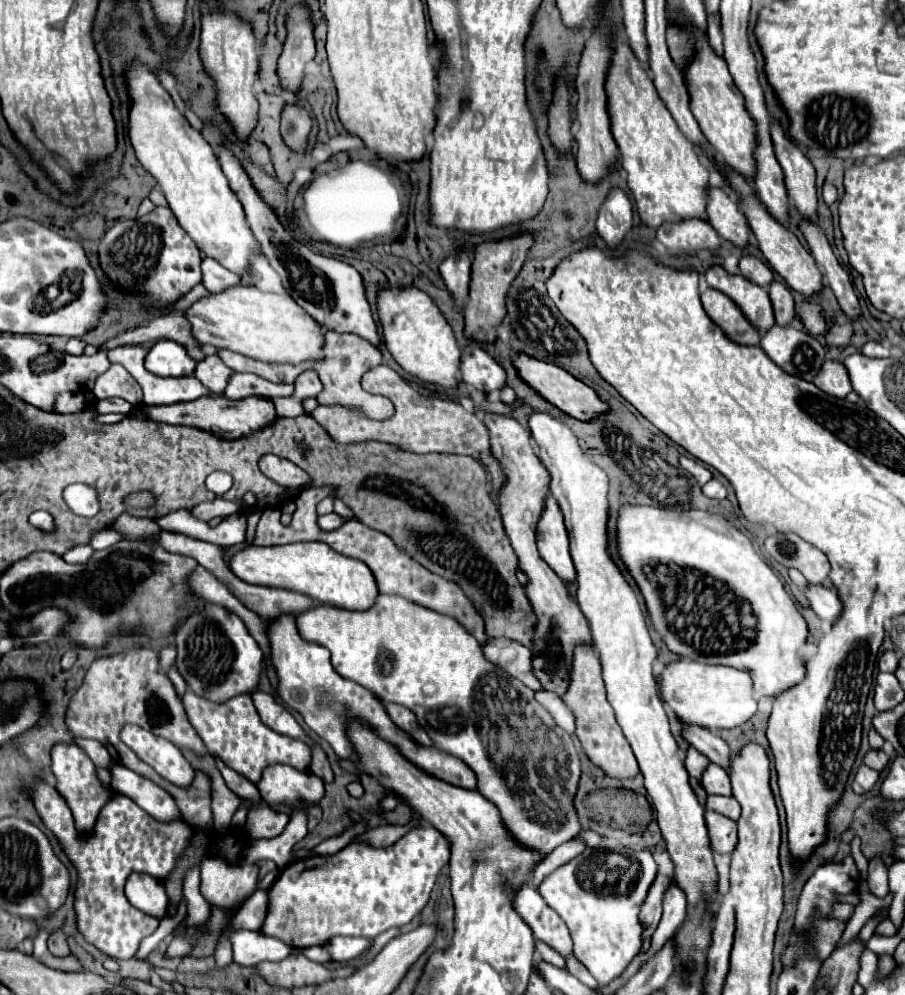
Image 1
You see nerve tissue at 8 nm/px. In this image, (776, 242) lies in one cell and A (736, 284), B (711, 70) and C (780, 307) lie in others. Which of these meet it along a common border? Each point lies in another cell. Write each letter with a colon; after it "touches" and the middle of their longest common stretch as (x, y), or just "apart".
A: apart
B: touches (741, 176)
C: touches (787, 285)

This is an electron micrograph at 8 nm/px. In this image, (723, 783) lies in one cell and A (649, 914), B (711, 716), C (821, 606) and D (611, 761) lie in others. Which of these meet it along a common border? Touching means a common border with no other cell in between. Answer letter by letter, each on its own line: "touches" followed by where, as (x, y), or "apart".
A: apart
B: apart
C: apart
D: apart

